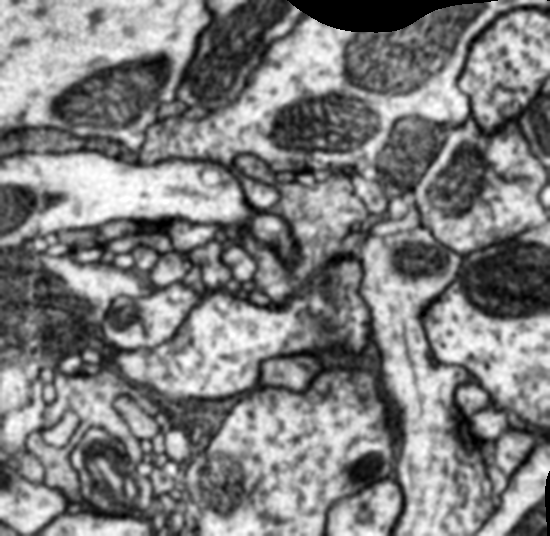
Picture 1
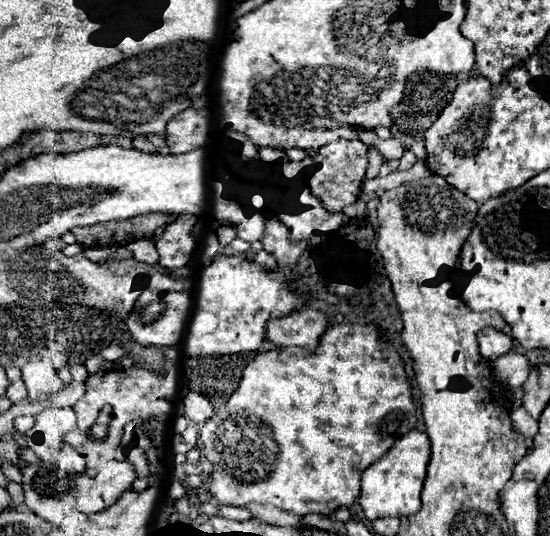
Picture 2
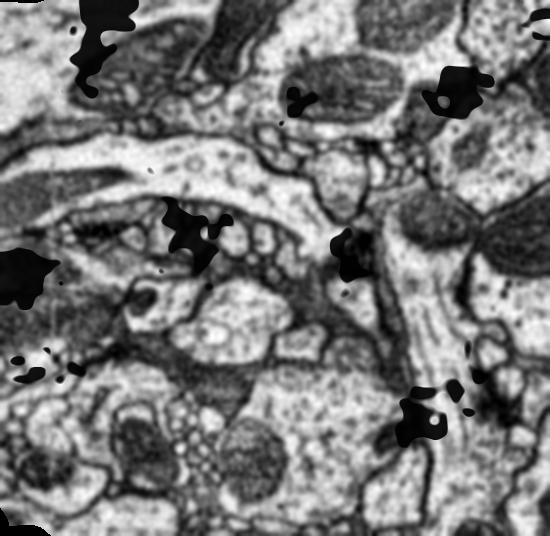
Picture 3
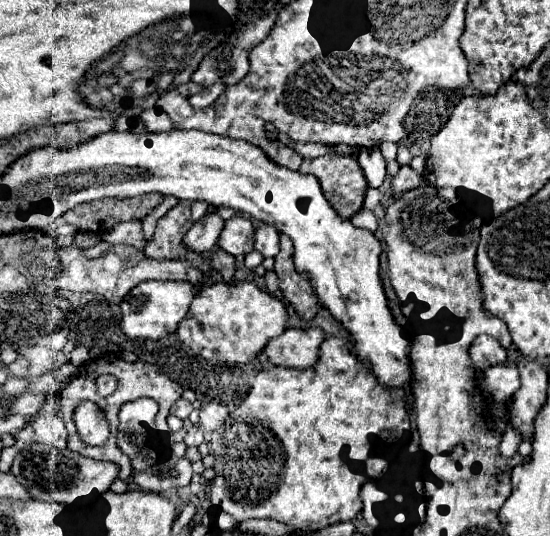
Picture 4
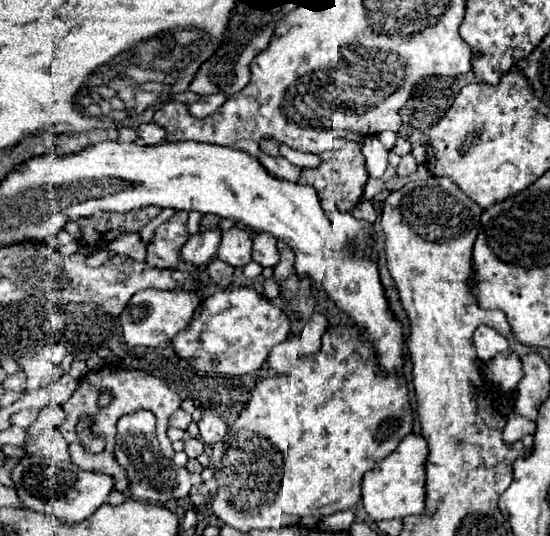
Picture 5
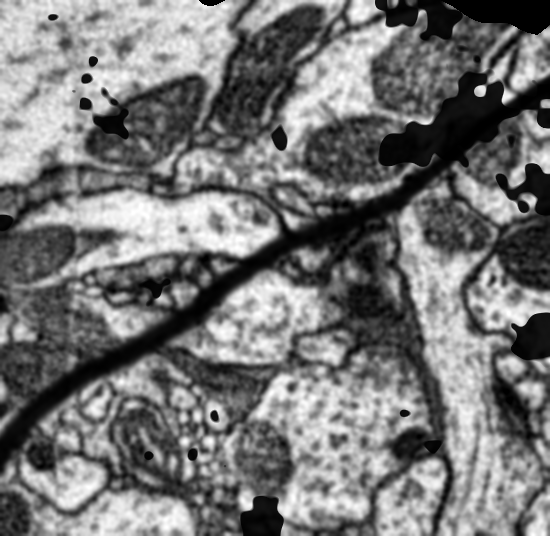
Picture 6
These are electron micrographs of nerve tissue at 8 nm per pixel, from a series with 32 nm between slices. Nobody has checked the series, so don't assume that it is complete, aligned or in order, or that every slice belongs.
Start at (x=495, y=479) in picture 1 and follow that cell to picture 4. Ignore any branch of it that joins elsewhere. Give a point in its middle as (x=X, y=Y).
(x=509, y=445)

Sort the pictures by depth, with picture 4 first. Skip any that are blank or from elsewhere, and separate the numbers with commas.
4, 5, 3, 2, 6, 1

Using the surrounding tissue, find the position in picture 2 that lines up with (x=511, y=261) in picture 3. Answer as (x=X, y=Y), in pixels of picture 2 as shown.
(x=510, y=250)

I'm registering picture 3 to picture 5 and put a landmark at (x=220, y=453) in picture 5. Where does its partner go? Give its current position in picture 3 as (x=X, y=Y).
(x=220, y=443)

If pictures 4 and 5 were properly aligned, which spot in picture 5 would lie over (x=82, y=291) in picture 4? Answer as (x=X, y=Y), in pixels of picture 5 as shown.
(x=82, y=301)

